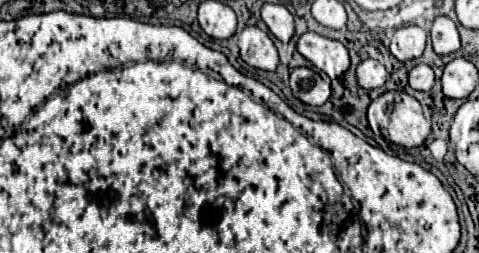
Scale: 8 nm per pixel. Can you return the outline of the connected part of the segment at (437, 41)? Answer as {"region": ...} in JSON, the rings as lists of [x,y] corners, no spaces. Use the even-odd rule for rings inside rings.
{"region":[[[436,17],[434,19],[430,37],[432,37],[434,51],[438,55],[450,55],[450,53],[456,53],[460,49],[460,37],[458,37],[456,23],[448,17]]]}

